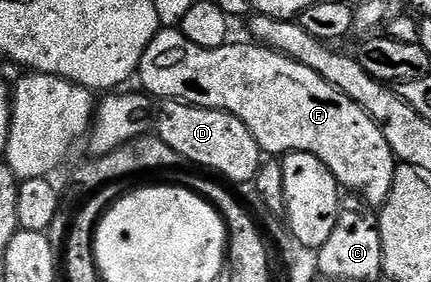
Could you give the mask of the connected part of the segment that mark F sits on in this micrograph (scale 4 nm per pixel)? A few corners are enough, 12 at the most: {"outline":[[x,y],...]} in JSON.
{"outline":[[161,27],[139,87],[234,114],[383,208],[398,161],[310,66]]}

